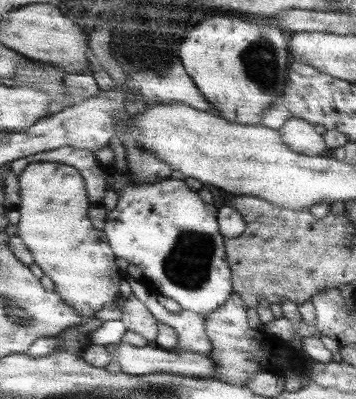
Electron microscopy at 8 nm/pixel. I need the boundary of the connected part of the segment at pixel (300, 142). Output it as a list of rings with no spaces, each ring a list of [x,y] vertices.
[[[290,118],[284,128],[280,130],[286,144],[300,154],[310,154],[310,156],[330,156],[330,148],[326,146],[326,140],[322,134],[314,130],[312,122],[306,122],[302,118]]]

